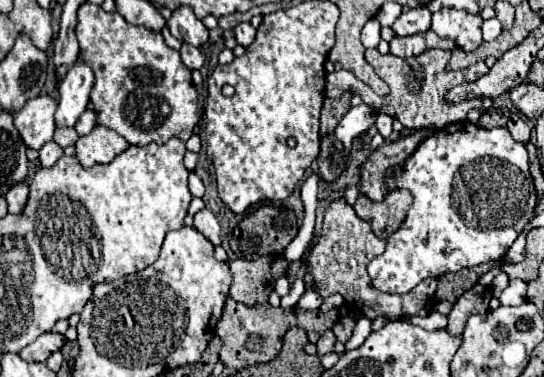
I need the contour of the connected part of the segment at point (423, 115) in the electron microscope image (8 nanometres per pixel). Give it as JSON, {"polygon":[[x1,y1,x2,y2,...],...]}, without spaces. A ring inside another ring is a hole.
{"polygon":[[367,49,365,51,365,59,367,63,375,69,375,73,391,87,391,93,387,97,377,97,373,93,373,89,369,85,365,85,363,81,359,81,351,71,339,69,327,75,327,87,325,87,325,97,329,99,337,99,341,97,341,93,345,91,353,91,357,93,365,105,369,105,371,109,375,109,377,113,385,113,391,115,393,119,399,119,407,129,423,129,423,127,435,127,435,129,443,129,445,125,451,123,459,123,465,119,467,111,475,109,481,105,479,99,471,99,465,103,457,103,457,105,449,105,445,103,445,93,461,83,469,83,469,81,477,81,481,75,485,75,489,71,489,67,485,63,475,63,467,69,461,71,445,71,445,65,451,57,451,51,441,51,441,49,429,49,419,57,411,57,411,59,401,59,395,57,391,53,381,55,377,49]]}

